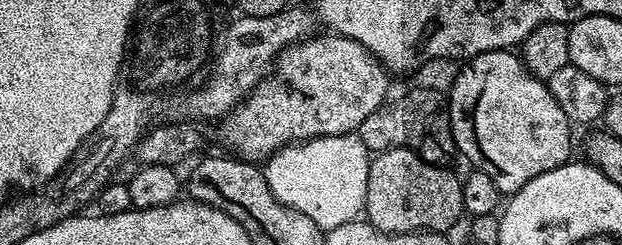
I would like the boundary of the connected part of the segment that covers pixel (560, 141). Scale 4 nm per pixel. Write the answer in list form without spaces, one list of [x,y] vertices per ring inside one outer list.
[[[515,51],[483,52],[464,66],[447,102],[459,155],[464,155],[473,169],[490,174],[502,194],[511,194],[538,174],[569,163],[573,125],[547,83],[530,74]]]

